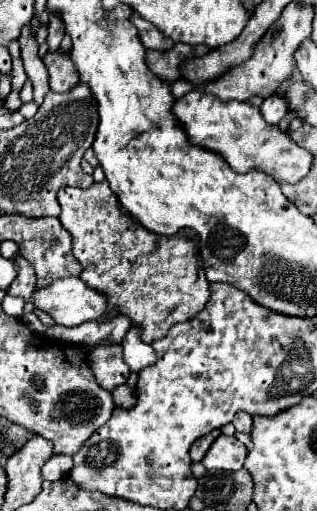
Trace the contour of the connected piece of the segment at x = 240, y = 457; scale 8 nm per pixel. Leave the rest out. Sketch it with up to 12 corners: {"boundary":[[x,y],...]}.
{"boundary":[[219,436],[207,454],[207,470],[243,468],[247,450],[235,436]]}

